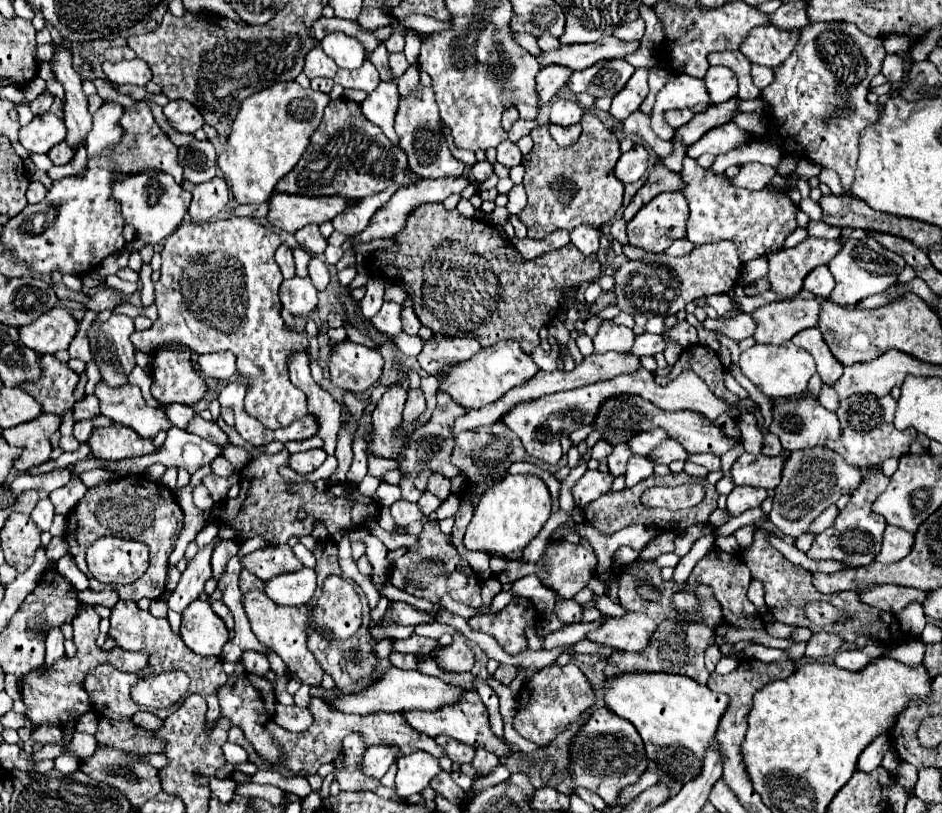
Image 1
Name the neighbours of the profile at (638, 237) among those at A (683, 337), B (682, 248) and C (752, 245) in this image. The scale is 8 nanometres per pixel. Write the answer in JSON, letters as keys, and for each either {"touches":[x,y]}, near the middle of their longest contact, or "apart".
{"A":"apart","B":{"touches":[672,242]},"C":{"touches":[688,212]}}

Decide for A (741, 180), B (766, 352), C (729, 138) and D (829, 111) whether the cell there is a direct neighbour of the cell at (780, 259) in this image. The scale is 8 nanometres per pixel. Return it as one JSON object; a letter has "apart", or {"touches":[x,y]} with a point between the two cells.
{"A":"apart","B":"apart","C":"apart","D":"apart"}

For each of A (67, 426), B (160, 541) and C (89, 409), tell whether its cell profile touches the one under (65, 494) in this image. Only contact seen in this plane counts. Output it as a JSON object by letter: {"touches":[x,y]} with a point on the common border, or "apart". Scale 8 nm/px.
{"A":"apart","B":{"touches":[77,503]},"C":"apart"}

